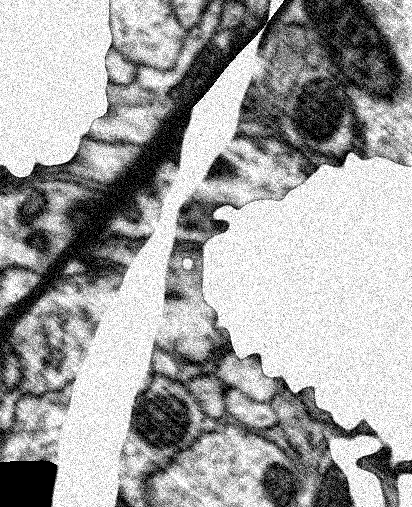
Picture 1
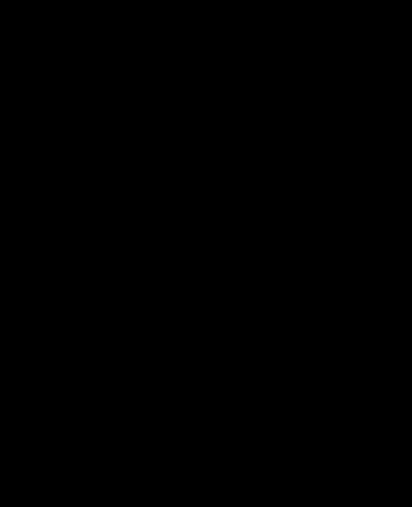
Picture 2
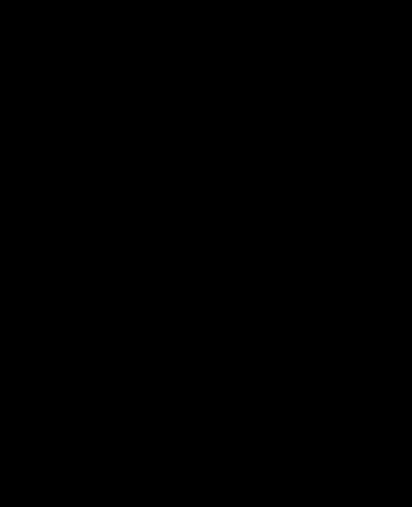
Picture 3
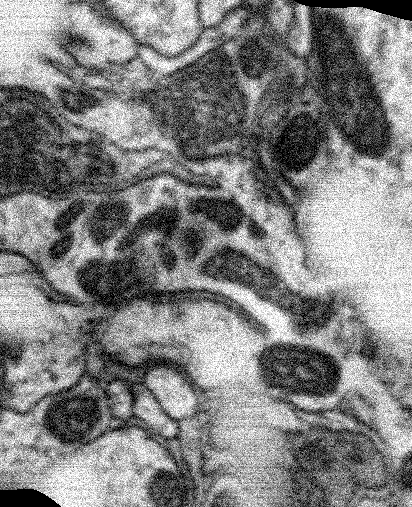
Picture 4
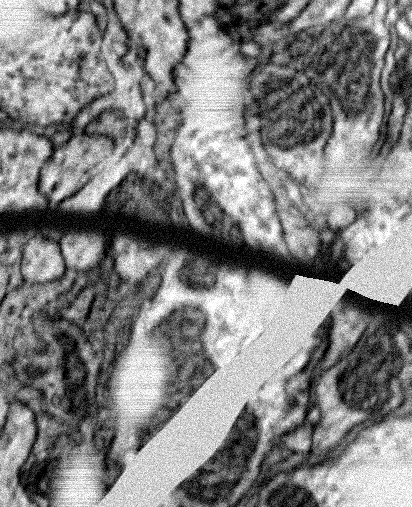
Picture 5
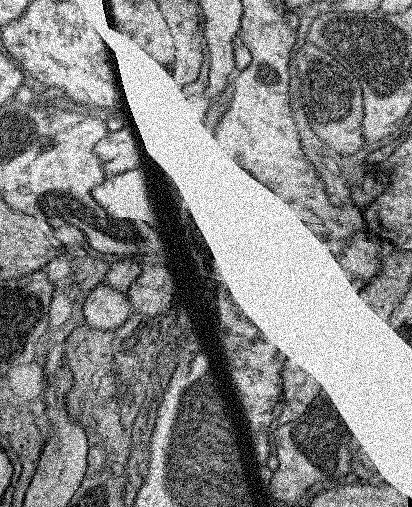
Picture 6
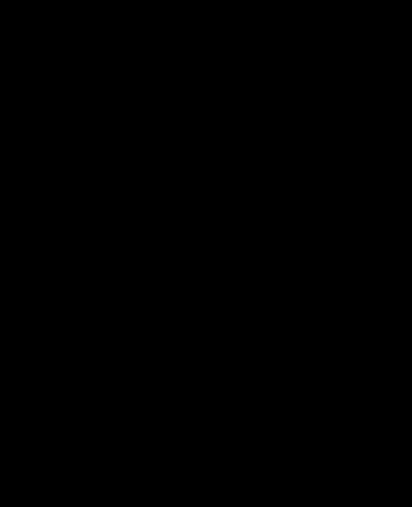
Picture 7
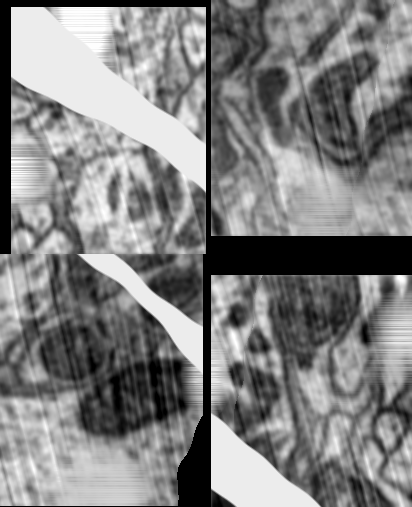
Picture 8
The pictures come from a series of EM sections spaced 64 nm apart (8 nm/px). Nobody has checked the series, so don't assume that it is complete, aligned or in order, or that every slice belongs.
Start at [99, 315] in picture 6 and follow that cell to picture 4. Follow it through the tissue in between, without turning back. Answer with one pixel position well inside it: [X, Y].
[147, 407]

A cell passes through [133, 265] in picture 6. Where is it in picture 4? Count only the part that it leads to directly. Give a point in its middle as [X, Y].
[119, 393]

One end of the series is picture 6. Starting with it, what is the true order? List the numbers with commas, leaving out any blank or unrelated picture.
6, 5, 8, 1, 4

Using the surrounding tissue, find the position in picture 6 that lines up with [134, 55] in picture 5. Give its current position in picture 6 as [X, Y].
[193, 23]

